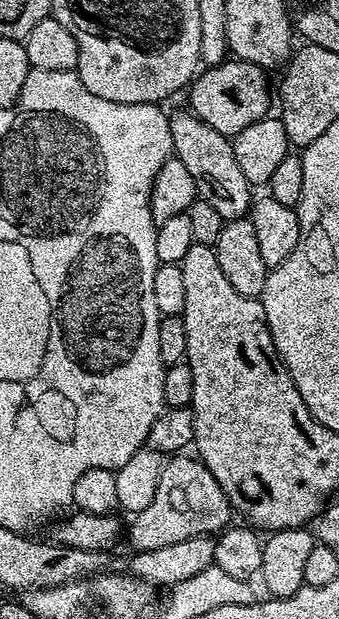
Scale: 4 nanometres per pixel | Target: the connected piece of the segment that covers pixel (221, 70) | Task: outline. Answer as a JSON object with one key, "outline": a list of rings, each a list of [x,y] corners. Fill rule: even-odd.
{"outline":[[[226,60],[219,65],[208,65],[189,87],[191,94],[190,113],[196,114],[209,128],[234,136],[241,128],[257,124],[257,120],[268,117],[273,106],[273,90],[267,87],[268,71],[252,62]]]}

